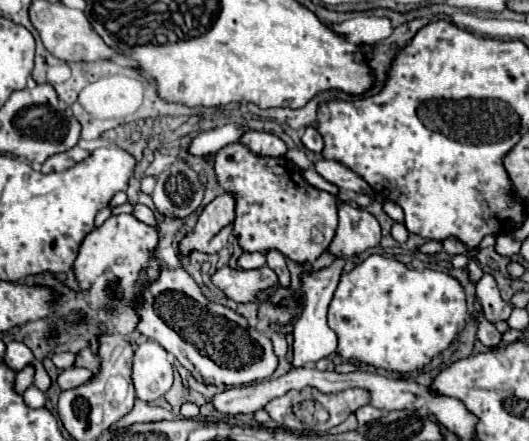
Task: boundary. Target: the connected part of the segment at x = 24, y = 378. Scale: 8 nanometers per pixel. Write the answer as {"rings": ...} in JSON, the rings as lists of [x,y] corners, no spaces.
{"rings":[[[26,366],[26,368],[22,368],[18,374],[16,374],[16,392],[24,392],[30,384],[34,382],[34,368],[32,366]]]}

